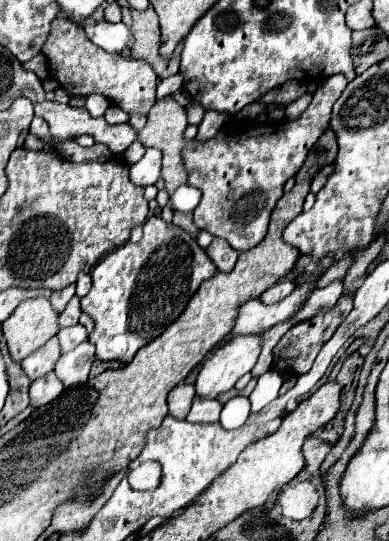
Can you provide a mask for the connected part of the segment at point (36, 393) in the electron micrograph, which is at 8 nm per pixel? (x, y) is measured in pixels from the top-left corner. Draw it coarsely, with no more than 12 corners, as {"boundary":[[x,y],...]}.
{"boundary":[[51,371],[31,383],[33,407],[57,399],[63,391],[61,379]]}

